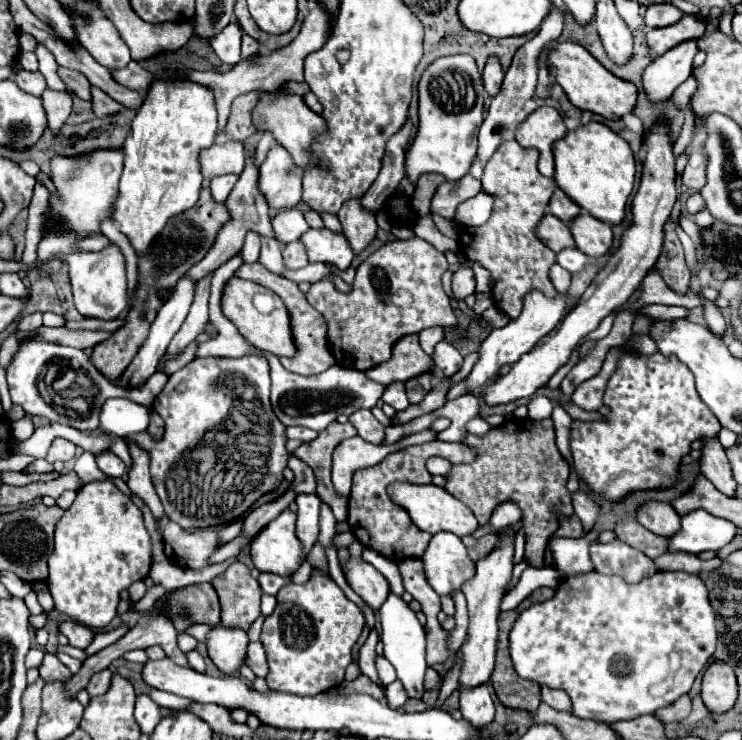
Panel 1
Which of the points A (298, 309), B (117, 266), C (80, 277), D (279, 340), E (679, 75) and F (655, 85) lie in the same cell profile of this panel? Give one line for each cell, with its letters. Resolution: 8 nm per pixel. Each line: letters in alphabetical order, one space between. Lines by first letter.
A
B C
D
E F

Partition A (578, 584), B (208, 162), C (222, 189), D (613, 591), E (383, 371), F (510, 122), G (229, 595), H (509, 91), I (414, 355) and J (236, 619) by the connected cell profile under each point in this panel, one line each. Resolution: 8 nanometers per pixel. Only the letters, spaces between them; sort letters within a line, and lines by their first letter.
A D
B
C
E I
F H
G J

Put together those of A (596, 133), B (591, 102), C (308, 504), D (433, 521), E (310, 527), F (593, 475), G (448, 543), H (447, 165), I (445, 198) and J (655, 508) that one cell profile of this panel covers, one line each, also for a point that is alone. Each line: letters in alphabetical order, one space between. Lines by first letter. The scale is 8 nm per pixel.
A
B
C E
D
F
G
H
I
J

